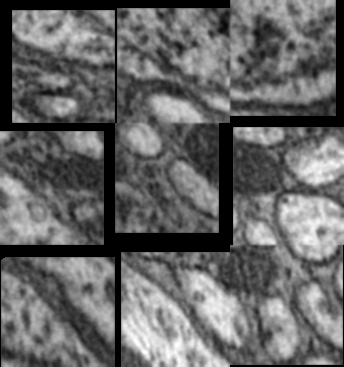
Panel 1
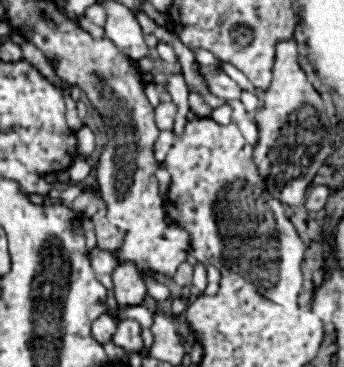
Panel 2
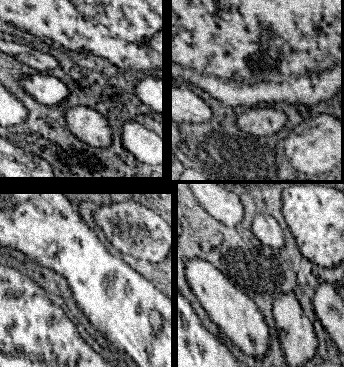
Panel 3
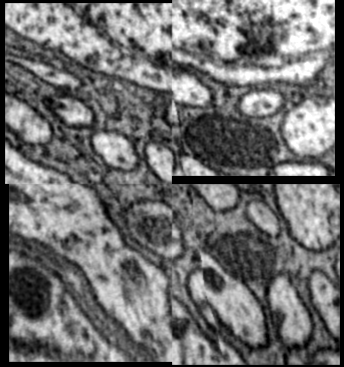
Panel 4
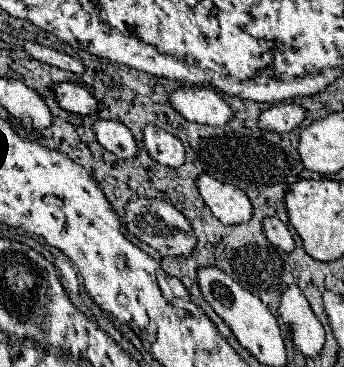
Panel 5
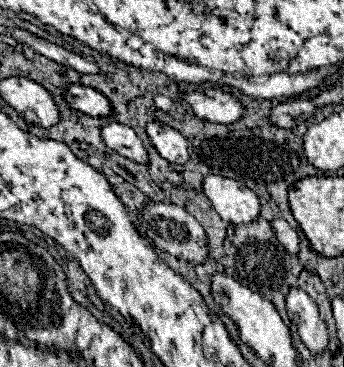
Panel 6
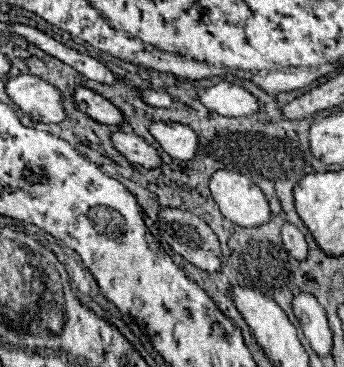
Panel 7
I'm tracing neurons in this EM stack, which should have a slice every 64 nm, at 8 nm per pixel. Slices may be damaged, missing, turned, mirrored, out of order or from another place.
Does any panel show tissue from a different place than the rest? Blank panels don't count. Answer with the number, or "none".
2

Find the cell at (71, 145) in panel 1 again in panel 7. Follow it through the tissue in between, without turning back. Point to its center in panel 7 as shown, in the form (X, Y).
(133, 148)

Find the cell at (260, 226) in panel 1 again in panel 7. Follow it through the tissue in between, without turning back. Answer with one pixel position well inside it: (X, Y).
(293, 239)

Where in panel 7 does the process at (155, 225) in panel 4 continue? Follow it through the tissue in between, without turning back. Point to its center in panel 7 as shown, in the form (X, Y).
(193, 241)

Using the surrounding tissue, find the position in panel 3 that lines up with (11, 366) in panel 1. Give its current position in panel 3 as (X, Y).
(12, 366)

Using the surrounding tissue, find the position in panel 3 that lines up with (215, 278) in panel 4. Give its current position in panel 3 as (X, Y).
(227, 292)

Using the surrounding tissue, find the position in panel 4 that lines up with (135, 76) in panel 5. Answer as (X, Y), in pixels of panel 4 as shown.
(142, 90)

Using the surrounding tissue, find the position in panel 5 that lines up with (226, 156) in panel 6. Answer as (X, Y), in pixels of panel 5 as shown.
(226, 156)

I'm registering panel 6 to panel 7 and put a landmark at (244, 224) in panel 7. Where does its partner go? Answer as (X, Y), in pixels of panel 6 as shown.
(242, 220)

